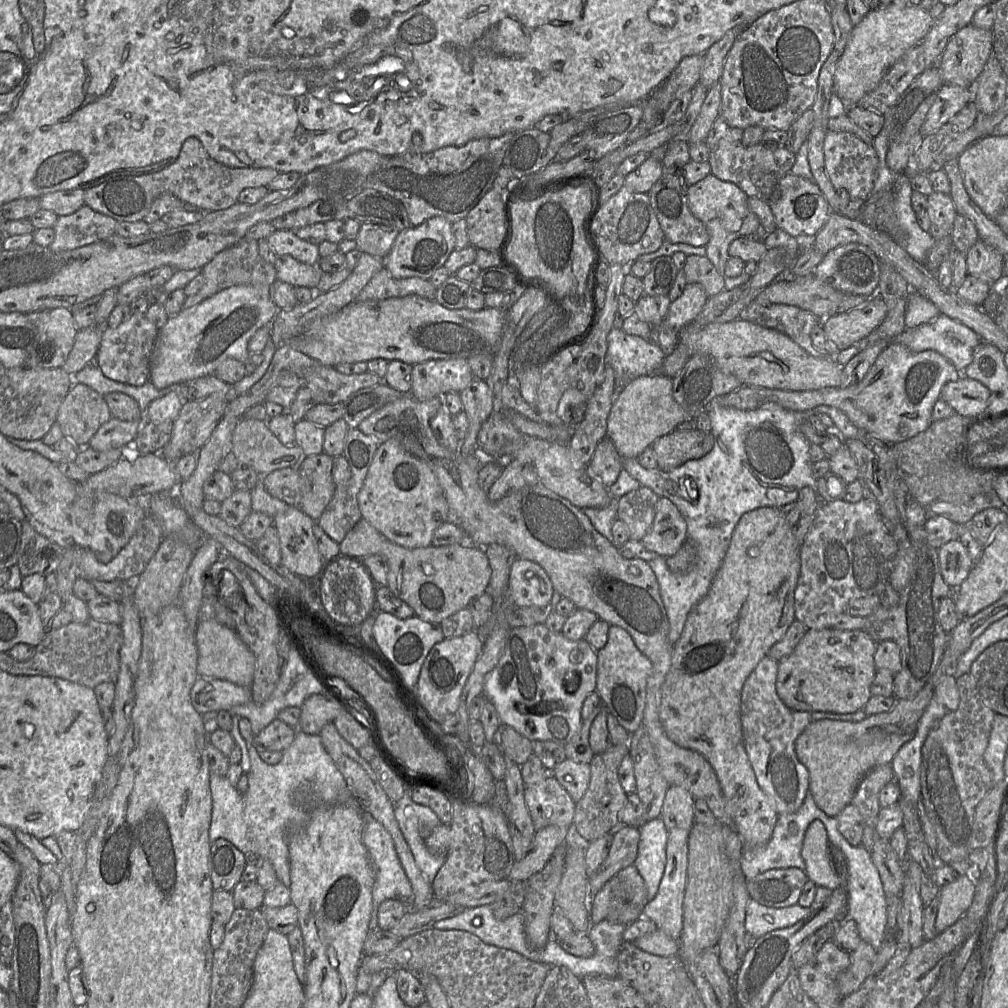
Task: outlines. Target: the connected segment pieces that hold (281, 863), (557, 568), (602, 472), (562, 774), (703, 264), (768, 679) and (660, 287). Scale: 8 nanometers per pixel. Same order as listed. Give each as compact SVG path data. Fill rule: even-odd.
M296 729L294 740L275 765L264 762L253 744L249 744L248 753L250 769L244 794L233 787L227 777L210 773L212 816L209 841L213 843L224 838L240 850L249 863L255 863L257 859L269 860L278 881L290 887L289 837L306 826L315 809L354 801L354 797L319 734Z
M404 394L402 397L398 398L392 402L387 403L383 407L381 407L380 409L373 412L368 417L366 417L364 420L362 420L360 422L357 429L362 431L365 435L372 437L374 440L376 440L378 442L378 444L384 443L385 441L387 441L389 439L398 440L400 442L400 444L402 445L402 447L405 449L405 451L407 451L409 454L415 456L416 458L420 459L421 461L425 462L430 467L430 469L436 475L438 483L442 487L443 492L445 494L445 497L447 499L448 521L459 526L464 531L464 533L466 534L468 540L471 542L472 545L475 545L478 547L486 547L486 546L488 546L490 544L494 544L494 543L502 544L502 545L505 545L506 547L508 547L509 549L511 549L513 551L513 553L516 555L516 557L530 560L530 561L537 563L545 570L545 572L549 576L549 578L553 584L554 591L558 592L561 595L561 597L565 597L565 598L570 599L575 604L576 609L586 609L586 610L592 611L598 616L599 619L608 622L610 625L619 626L619 627L625 629L631 635L637 648L647 658L649 658L649 660L652 662L652 672L648 678L648 682L647 682L647 686L646 686L646 705L645 705L644 715L643 715L643 725L648 730L651 742L652 742L654 750L655 750L656 758L657 758L657 761L659 763L659 766L660 766L660 769L661 769L663 776L665 777L665 779L669 783L669 785L681 786L681 787L685 788L688 792L690 792L695 799L704 800L707 803L707 805L708 805L709 809L711 810L711 812L713 813L713 815L715 816L718 823L720 823L721 825L732 825L732 820L731 820L730 816L728 815L726 808L725 808L725 799L724 799L724 795L723 795L720 783L719 783L718 778L716 776L716 773L715 773L714 769L712 768L712 766L710 765L710 763L700 753L698 753L694 750L688 749L688 748L683 748L683 747L677 745L675 742L673 742L665 733L664 728L663 728L661 721L660 721L659 707L660 707L662 686L665 682L666 676L670 670L670 666L672 663L673 645L670 643L669 638L668 638L669 622L668 622L667 613L666 613L666 610L665 610L665 607L664 607L661 595L660 595L659 584L658 584L657 578L655 576L655 573L653 572L652 568L649 566L649 563L640 559L640 558L627 559L627 558L623 557L620 554L621 549L618 549L616 546L614 546L612 543L610 543L609 540L607 540L607 538L605 538L603 535L601 535L594 528L590 519L584 514L582 509L572 505L568 500L560 497L556 493L547 489L541 483L531 485L531 486L526 486L526 487L523 487L521 489L515 490L496 502L490 501L488 498L487 491L484 490L481 487L481 485L479 484L478 474L479 474L480 468L482 467L479 460L474 455L469 455L466 458L463 458L463 457L459 456L458 454L455 454L455 452L448 450L447 448L445 448L444 446L442 446L438 442L437 438L435 437L435 435L431 429L430 421L434 417L437 410L441 407L441 397L442 396L436 396L430 400L427 400L427 401L419 401L419 400L415 399L414 397L412 397L410 394ZM630 566L636 566L640 570L639 575L631 574L629 571Z
M605 437L597 445L588 468L607 488L616 482L623 469L622 457L608 438Z
M570 759L561 762L552 775L577 802L583 798L589 786L591 769L588 763L578 763Z
M687 256L683 271L687 284L700 284L709 297L724 290L724 274L719 273L706 256Z
M769 656L764 657L746 679L741 692L741 724L745 750L761 789L771 800L778 814L797 812L802 806L810 787L807 768L799 761L795 743L804 730L813 722L812 713L788 708L776 692L779 663Z
M660 256L653 260L650 271L642 278L644 294L668 295L678 271L671 256Z

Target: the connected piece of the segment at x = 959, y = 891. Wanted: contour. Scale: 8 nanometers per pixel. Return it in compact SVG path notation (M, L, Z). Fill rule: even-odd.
M968 875L956 878L952 883L940 888L940 903L935 921L937 934L952 926L972 905L976 892L976 882Z

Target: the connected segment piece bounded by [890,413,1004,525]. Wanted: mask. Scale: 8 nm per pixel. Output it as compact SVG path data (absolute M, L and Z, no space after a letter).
M954 413L948 418L932 422L928 429L907 441L890 445L896 459L900 475L912 497L923 507L930 517L942 516L958 525L968 525L973 516L987 508L1004 508L1004 504L994 489L996 475L967 470L960 460L963 433L970 418Z

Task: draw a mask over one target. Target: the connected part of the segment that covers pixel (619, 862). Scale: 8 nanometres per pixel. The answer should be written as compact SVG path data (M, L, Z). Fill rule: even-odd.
M619 825L611 832L611 843L606 859L590 875L590 896L596 894L603 885L622 869L634 864L640 841L639 828Z

